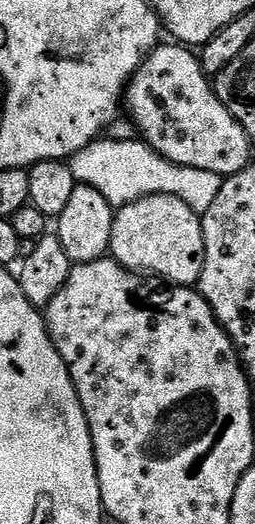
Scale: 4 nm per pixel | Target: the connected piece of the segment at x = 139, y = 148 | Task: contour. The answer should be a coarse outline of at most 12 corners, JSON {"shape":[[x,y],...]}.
{"shape":[[99,137],[69,160],[112,208],[180,197],[203,215],[223,176],[176,165],[141,138]]}

